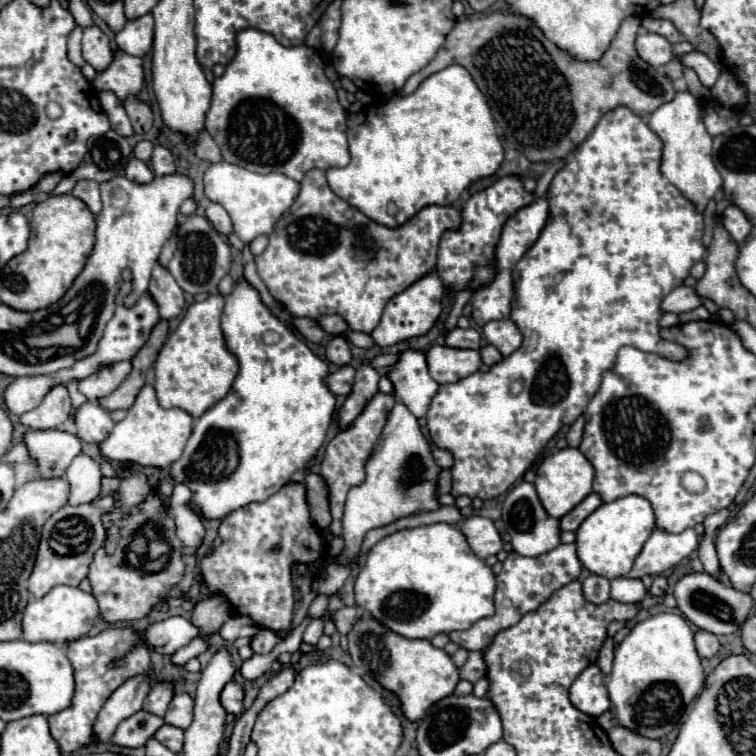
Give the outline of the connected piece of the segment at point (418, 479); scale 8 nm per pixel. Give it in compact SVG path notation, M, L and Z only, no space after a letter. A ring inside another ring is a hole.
M395 404L389 412L387 424L383 428L381 438L377 440L373 454L365 466L367 478L363 484L353 486L347 494L345 516L343 516L343 540L345 550L339 554L339 562L347 562L355 558L363 536L377 526L385 526L397 518L421 512L421 510L437 510L437 474L441 466L435 464L429 446L421 434L417 418L409 412L405 404Z

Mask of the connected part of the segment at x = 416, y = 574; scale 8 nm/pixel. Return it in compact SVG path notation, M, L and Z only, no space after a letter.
M429 524L409 530L399 530L379 540L367 554L363 568L355 580L355 602L363 612L381 622L385 628L405 638L433 638L437 634L449 634L453 630L467 630L477 620L493 614L493 590L495 576L491 568L477 558L465 536L451 524Z

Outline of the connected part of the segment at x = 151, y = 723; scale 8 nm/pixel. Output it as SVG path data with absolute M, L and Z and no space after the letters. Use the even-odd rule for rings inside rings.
M139 710L137 714L125 718L117 726L113 734L113 742L119 746L127 746L127 748L139 748L157 732L161 724L163 724L163 718L155 716L153 712Z

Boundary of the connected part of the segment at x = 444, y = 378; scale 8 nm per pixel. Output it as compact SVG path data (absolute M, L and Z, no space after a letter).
M431 346L427 352L427 366L437 384L449 384L477 372L481 368L481 356L477 350Z

